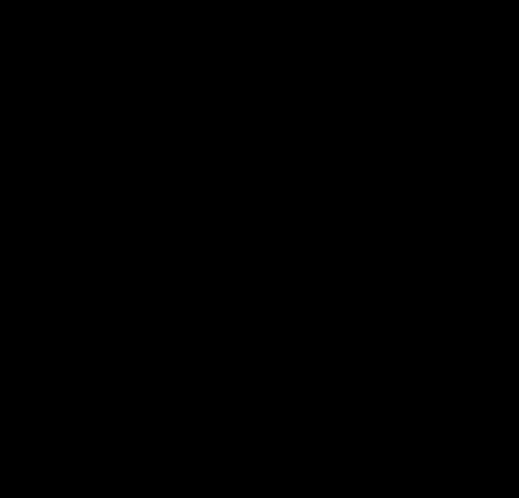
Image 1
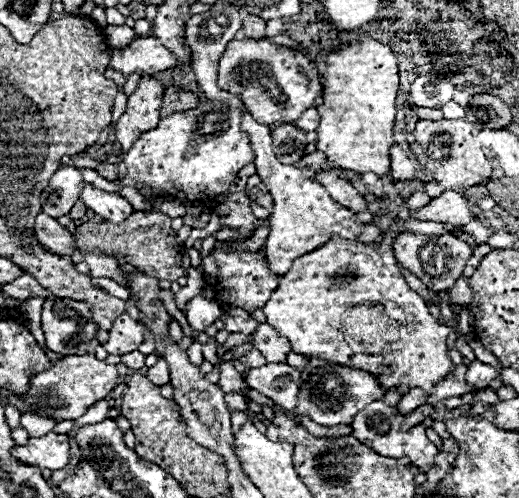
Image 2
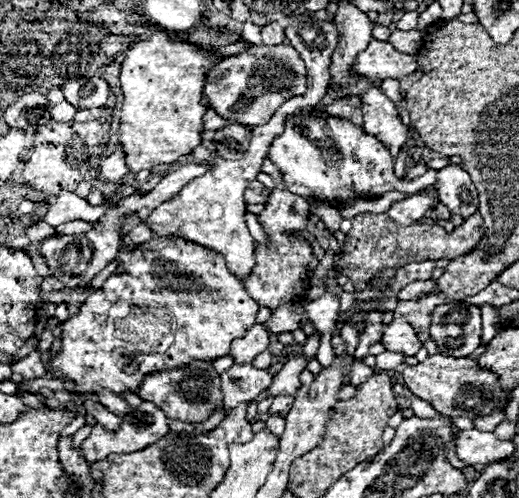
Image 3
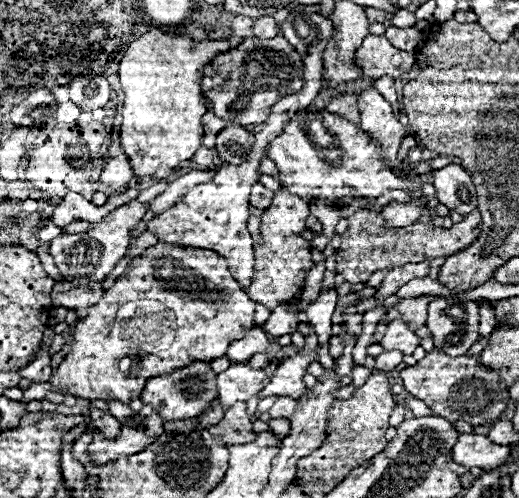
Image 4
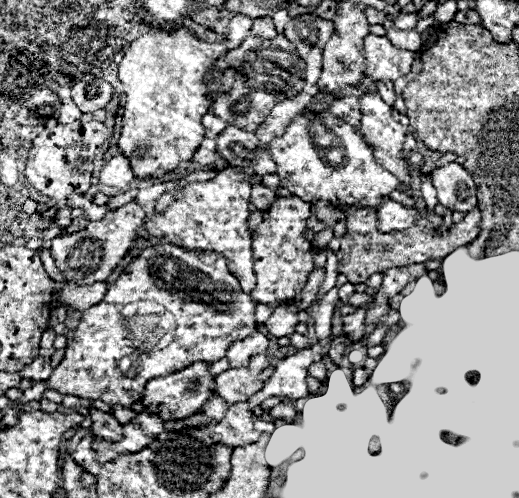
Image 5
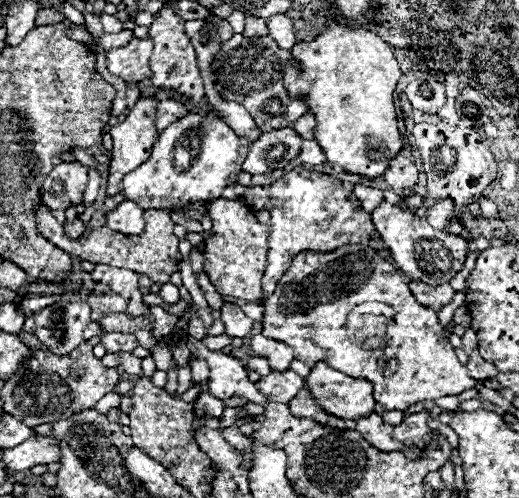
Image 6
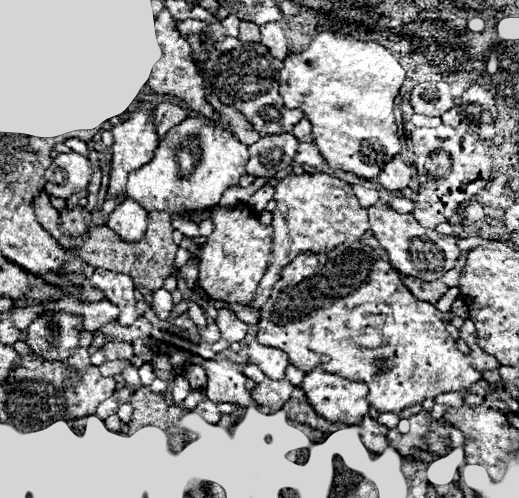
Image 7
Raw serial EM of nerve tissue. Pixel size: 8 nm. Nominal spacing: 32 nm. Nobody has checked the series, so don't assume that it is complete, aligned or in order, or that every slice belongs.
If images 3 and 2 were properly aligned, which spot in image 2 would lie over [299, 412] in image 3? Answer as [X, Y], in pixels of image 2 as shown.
[216, 411]

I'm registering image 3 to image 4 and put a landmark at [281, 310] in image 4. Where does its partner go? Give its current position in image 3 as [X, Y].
[285, 308]

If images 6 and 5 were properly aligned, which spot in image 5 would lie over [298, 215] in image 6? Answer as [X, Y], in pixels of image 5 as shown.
[220, 215]

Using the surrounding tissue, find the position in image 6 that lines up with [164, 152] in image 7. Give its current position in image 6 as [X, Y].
[161, 151]

